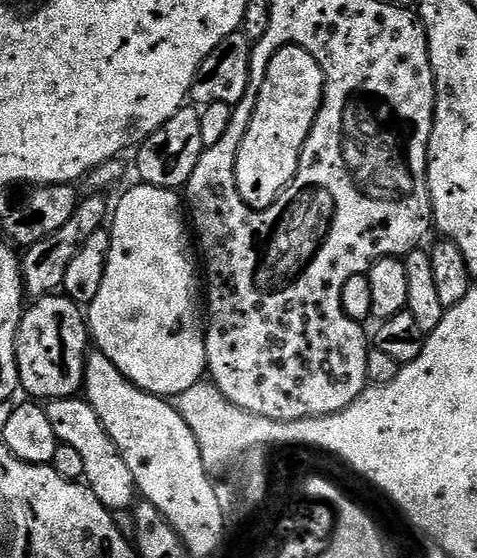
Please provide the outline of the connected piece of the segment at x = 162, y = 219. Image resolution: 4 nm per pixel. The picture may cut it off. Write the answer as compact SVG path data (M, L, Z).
M136 183L133 189L128 189L120 197L120 202L115 202L114 212L110 217L110 259L106 263L106 276L102 279L102 287L98 291L98 295L94 299L92 305L87 306L86 320L90 330L91 340L94 342L95 348L108 356L110 363L114 363L114 367L118 367L118 371L122 371L122 375L126 375L126 379L130 379L137 385L139 389L144 389L148 393L152 393L156 397L165 399L175 399L180 396L182 391L186 391L190 387L194 387L205 376L208 367L208 356L206 355L206 343L204 342L205 322L202 320L202 305L196 300L201 300L202 293L196 290L196 273L198 277L198 265L192 262L192 253L188 250L188 237L190 241L190 229L186 224L186 213L182 208L182 197L177 190L163 189L162 187L154 187L153 185L145 185Z

